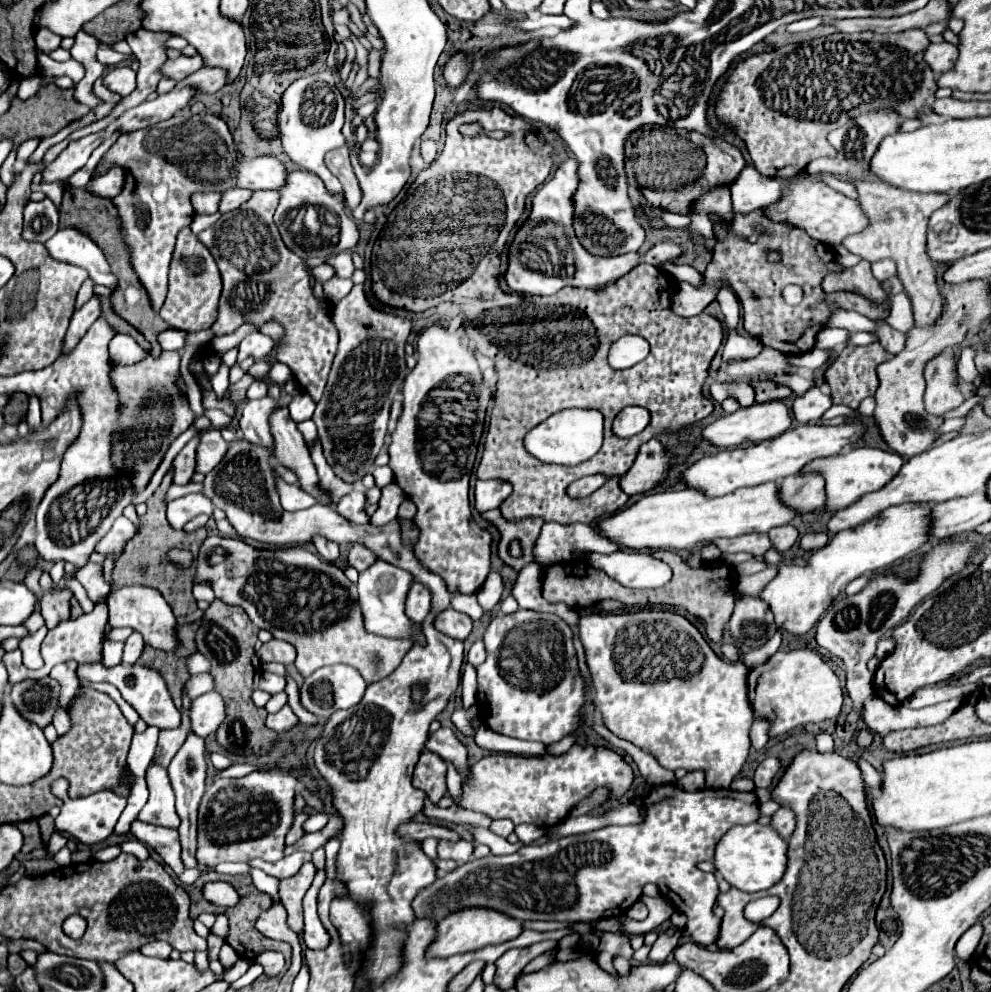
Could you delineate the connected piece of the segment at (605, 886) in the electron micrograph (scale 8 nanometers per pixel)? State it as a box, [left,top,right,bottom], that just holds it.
[412,784,758,945]

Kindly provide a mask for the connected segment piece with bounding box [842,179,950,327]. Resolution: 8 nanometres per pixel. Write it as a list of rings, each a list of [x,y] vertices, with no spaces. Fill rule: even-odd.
[[[874,179],[852,181],[858,191],[858,205],[868,217],[868,227],[860,233],[848,235],[842,245],[866,261],[892,259],[898,265],[898,275],[912,301],[916,327],[934,325],[944,313],[944,295],[936,285],[936,271],[926,255],[926,225],[934,209],[948,203],[950,193],[908,193],[894,187],[884,187]]]

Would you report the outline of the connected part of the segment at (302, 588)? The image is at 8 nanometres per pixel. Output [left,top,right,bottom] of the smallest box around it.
[196,535,412,683]

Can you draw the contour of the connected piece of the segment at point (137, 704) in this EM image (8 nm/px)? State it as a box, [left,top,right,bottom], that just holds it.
[76,663,182,729]

